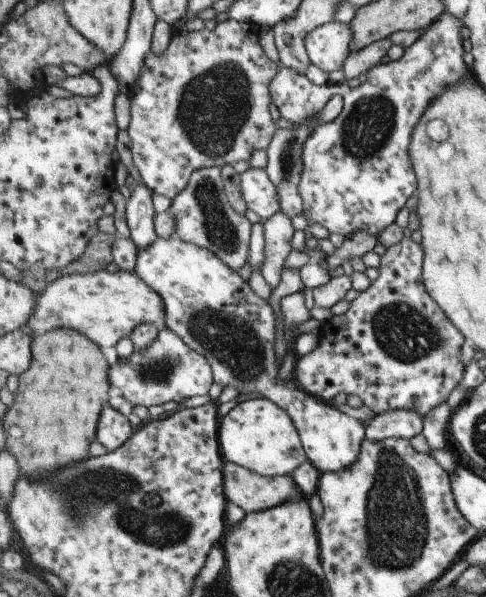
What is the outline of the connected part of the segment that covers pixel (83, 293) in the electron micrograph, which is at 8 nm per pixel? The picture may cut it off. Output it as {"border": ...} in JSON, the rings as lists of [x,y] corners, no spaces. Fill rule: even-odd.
{"border":[[[105,269],[63,275],[53,281],[45,292],[37,293],[37,310],[33,312],[28,326],[31,326],[34,337],[57,328],[69,328],[81,332],[101,348],[111,348],[121,338],[131,339],[141,324],[156,324],[159,330],[167,328],[163,296],[135,272],[119,270],[111,274]]]}

